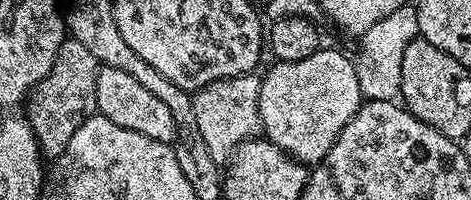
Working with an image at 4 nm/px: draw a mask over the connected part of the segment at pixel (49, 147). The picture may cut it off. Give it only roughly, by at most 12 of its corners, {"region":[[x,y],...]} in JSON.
{"region":[[67,38],[26,101],[44,157],[97,112],[101,65]]}

